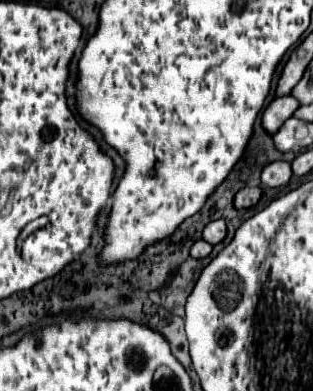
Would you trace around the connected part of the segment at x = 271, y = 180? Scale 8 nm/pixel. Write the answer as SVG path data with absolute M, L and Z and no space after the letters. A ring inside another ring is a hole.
M274 161L270 165L266 165L262 169L262 183L266 187L280 187L284 183L288 183L292 177L292 171L290 171L290 163L286 161Z

